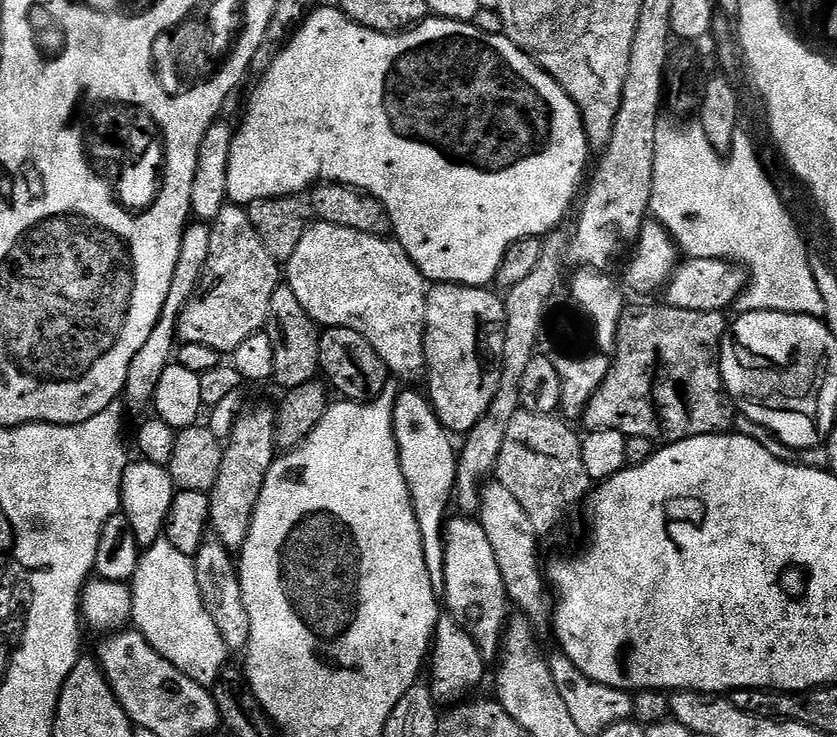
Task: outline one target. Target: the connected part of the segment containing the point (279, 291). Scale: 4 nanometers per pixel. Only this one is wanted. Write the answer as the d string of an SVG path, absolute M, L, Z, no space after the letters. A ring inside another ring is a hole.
M281 282L270 298L266 330L274 342L274 384L277 384L280 390L287 390L315 381L320 372L318 342L321 329L310 318L310 314L302 310L298 297L286 282Z

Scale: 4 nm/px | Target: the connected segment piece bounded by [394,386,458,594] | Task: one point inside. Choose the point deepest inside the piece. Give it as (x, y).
(425, 451)

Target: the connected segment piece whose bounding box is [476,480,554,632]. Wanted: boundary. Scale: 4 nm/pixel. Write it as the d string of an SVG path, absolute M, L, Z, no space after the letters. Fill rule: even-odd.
M490 480L480 492L480 506L476 513L494 556L498 568L502 571L502 580L506 584L509 601L523 615L528 617L533 628L538 632L547 631L551 627L554 602L549 591L546 591L546 578L541 574L538 558L540 537L534 530L534 524L526 510L518 503L518 498L510 493L506 486L497 480Z

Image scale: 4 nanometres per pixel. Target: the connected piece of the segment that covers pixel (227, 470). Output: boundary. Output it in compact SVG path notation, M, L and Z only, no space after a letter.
M252 408L245 416L235 417L232 433L224 444L222 470L218 470L218 482L214 482L210 493L210 525L211 535L226 550L239 553L250 534L252 519L258 506L258 498L262 494L262 486L266 482L266 474L270 466L278 458L276 443L276 413L272 408Z

